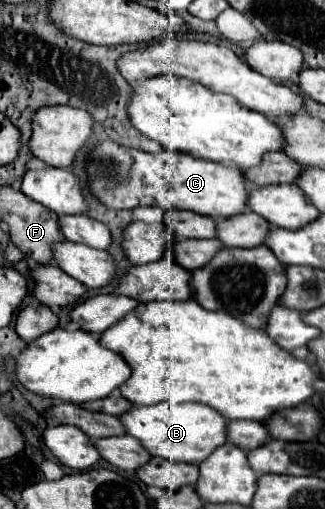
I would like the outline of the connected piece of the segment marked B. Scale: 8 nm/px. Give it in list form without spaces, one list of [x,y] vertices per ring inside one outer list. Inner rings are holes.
[[[159,403],[147,407],[131,407],[131,411],[121,415],[121,419],[125,419],[127,433],[137,437],[153,457],[163,457],[169,461],[199,465],[217,447],[227,443],[227,419],[203,403]]]

